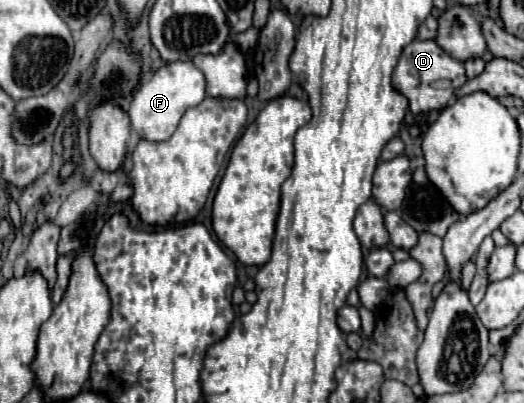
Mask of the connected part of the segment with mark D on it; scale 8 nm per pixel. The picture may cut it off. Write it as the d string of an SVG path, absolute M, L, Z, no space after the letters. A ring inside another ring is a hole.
M411 41L399 59L399 65L393 71L393 87L397 87L407 99L409 109L413 113L423 111L437 111L447 105L447 101L455 95L455 91L467 81L465 67L461 61L449 57L435 41ZM435 81L449 81L449 83L435 83Z

